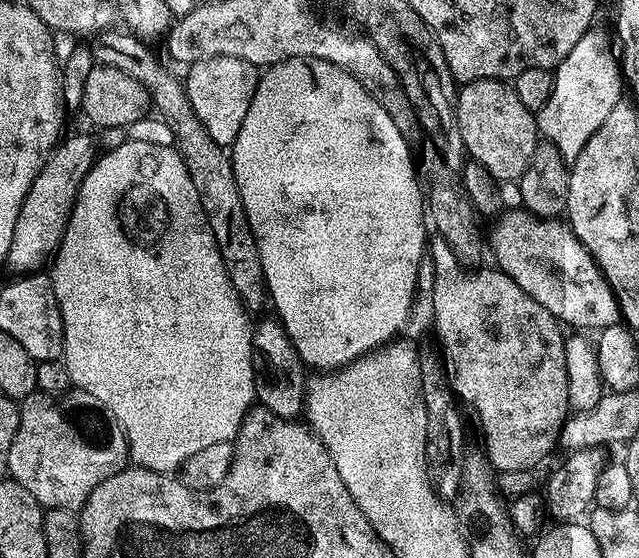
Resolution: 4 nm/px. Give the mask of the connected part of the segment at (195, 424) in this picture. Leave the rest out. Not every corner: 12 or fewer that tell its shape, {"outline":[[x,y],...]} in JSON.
{"outline":[[128,139],[50,276],[133,466],[232,441],[254,321],[186,163]]}

